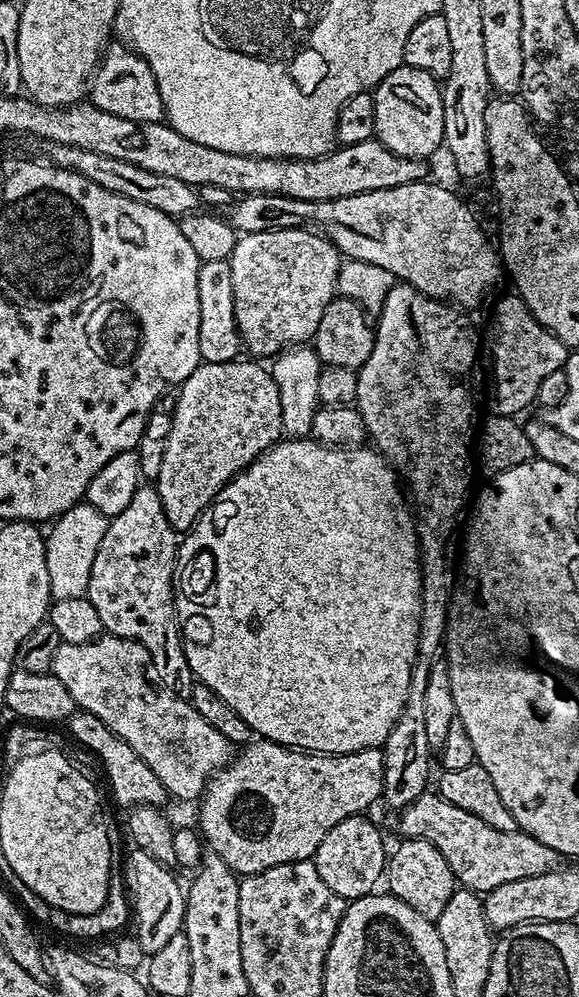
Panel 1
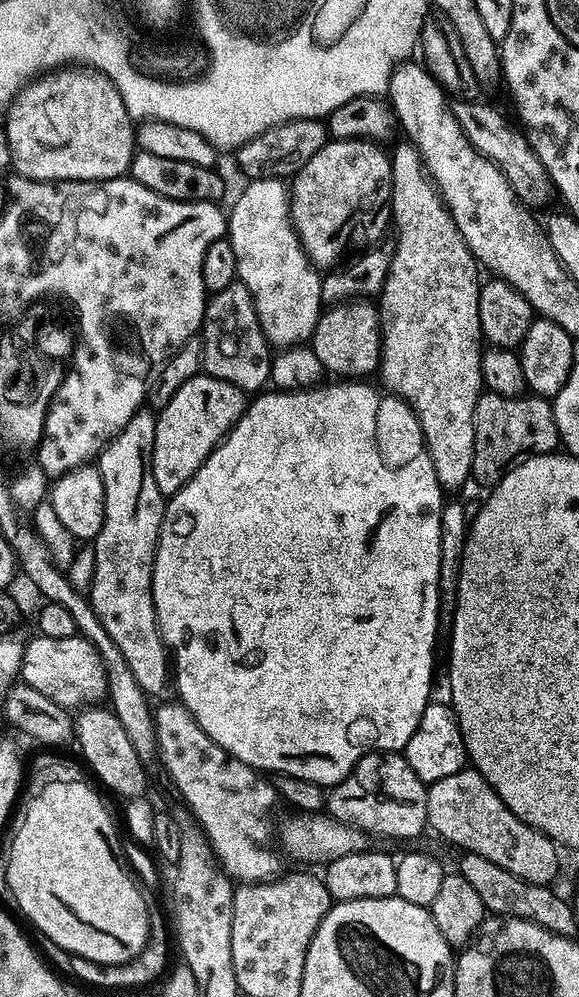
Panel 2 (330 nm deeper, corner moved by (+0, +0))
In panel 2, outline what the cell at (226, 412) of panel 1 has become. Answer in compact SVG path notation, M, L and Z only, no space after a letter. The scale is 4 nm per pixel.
M201 374L185 382L174 398L159 409L154 430L152 473L165 498L173 496L200 469L205 458L239 422L245 407L246 393L238 386Z

